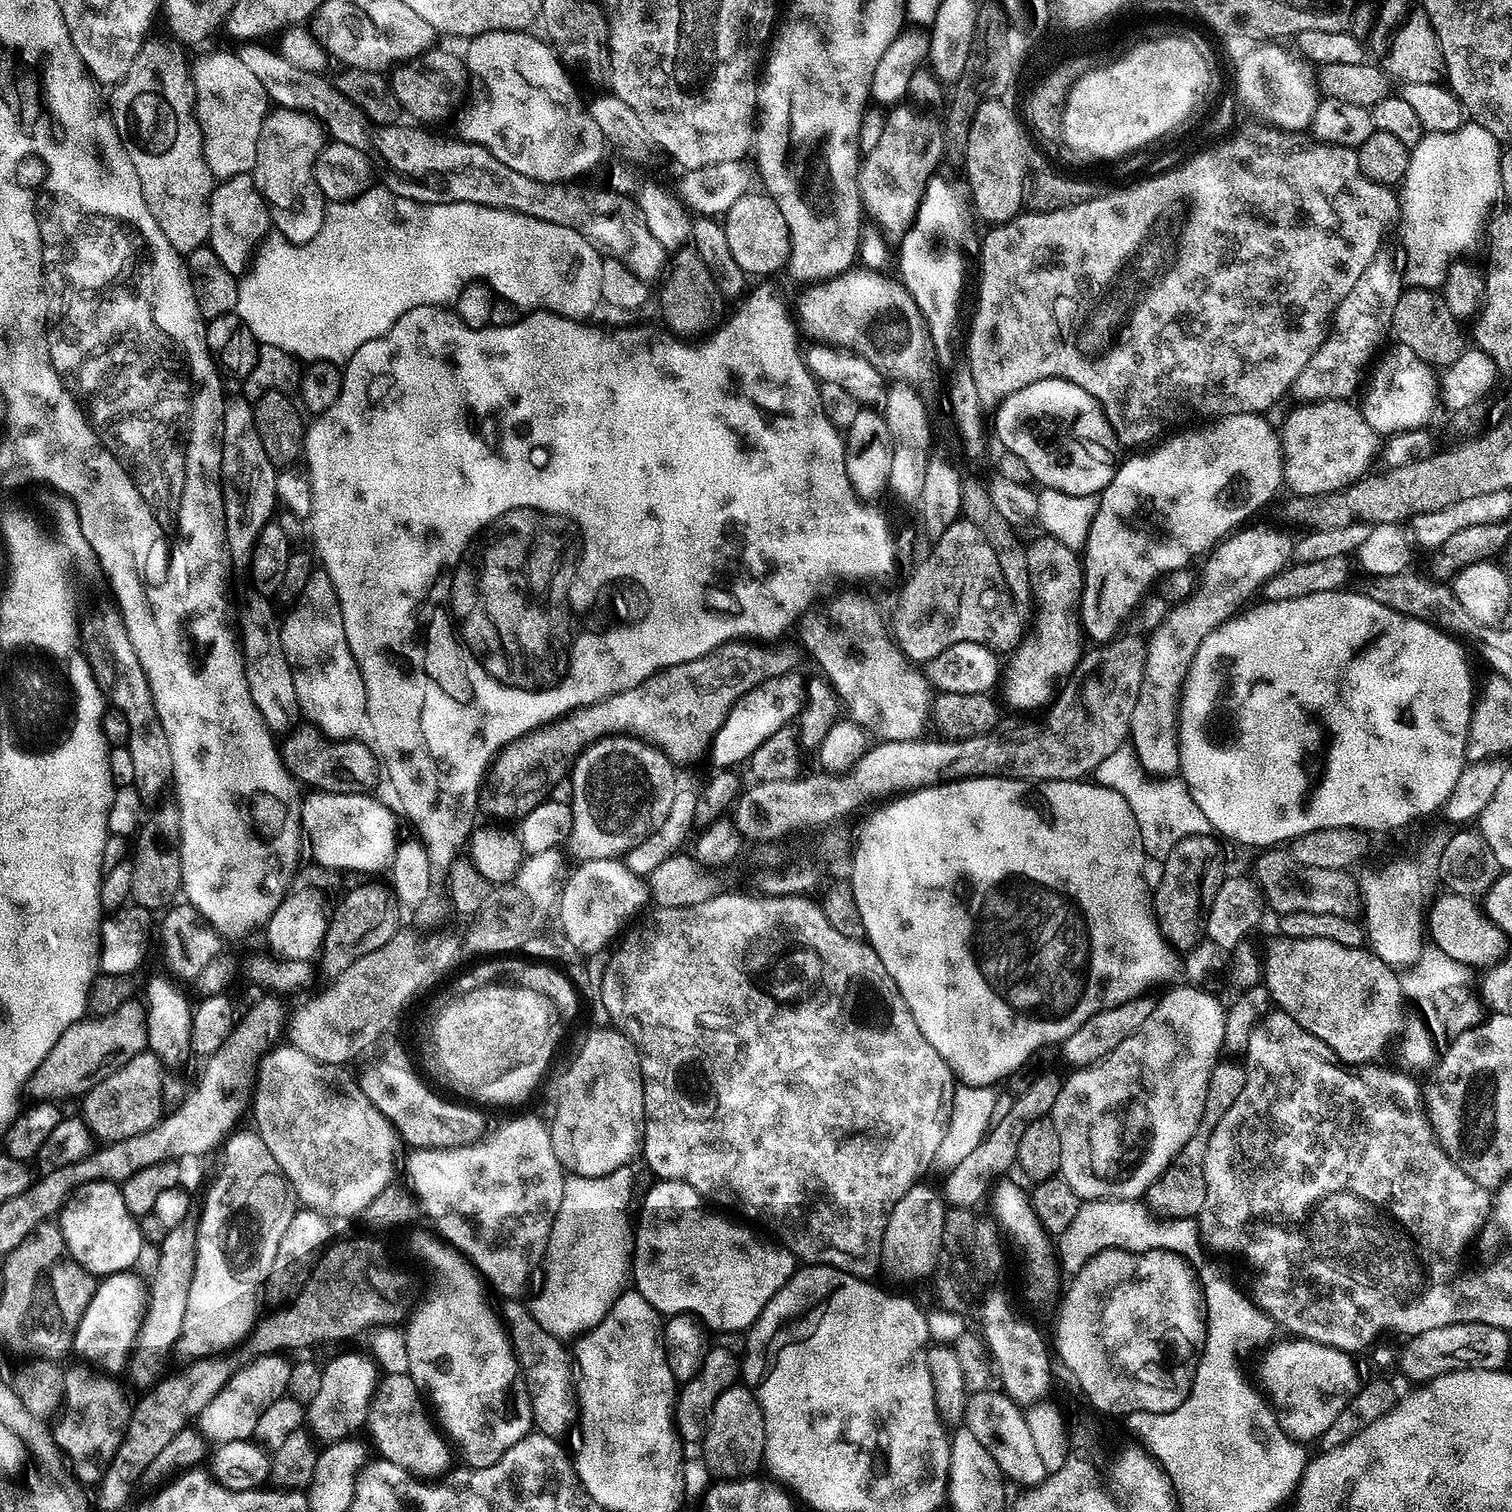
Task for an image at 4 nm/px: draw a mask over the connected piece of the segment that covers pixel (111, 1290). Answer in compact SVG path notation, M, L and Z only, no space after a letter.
M132 1270L115 1272L113 1276L105 1276L97 1283L94 1298L82 1316L72 1343L72 1352L80 1355L81 1361L93 1362L112 1374L116 1374L120 1367L125 1367L130 1353L135 1349L140 1326L148 1309L149 1285L140 1281L134 1273Z

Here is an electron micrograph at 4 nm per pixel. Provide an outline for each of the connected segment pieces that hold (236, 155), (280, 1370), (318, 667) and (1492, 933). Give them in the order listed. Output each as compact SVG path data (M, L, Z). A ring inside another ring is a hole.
M228 50L204 52L195 62L193 60L190 67L195 88L197 120L201 131L210 134L210 167L213 177L223 180L251 173L262 151L262 138L256 134L242 134L234 126L258 124L258 128L262 132L265 131L266 110L270 107L270 100L262 83L237 53ZM234 99L239 100L234 103Z
M280 1354L258 1356L249 1359L249 1364L241 1363L233 1371L226 1386L222 1386L222 1390L218 1390L218 1394L214 1394L214 1398L210 1398L208 1405L200 1411L198 1429L208 1442L225 1444L255 1437L263 1411L288 1391L292 1364L282 1357Z
M317 570L317 572L309 574L308 581L304 584L304 593L301 594L300 601L296 604L296 609L294 609L288 617L283 617L280 625L280 637L282 638L282 650L286 654L286 658L290 662L292 673L294 674L294 690L298 694L298 702L300 703L300 711L303 719L305 721L313 720L314 723L312 724L315 725L329 741L351 741L353 738L359 737L360 727L362 729L365 727L368 714L368 707L366 706L366 686L364 685L362 674L360 673L360 667L357 666L354 654L346 642L346 630L344 629L344 623L342 622L342 610L340 609L340 603L338 602L338 594L334 590L334 582L330 580L327 572Z
M1444 892L1432 903L1426 914L1428 936L1435 943L1435 949L1450 959L1482 970L1493 967L1510 950L1509 937L1485 915L1483 907L1473 897Z

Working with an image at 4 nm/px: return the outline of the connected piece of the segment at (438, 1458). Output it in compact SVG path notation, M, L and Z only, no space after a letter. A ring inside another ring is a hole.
M407 1371L392 1372L377 1383L376 1392L368 1406L366 1428L372 1431L372 1440L380 1451L377 1453L383 1459L407 1468L417 1477L443 1477L440 1475L452 1464L452 1456L448 1453L449 1441L442 1435L437 1421L426 1407L425 1397Z

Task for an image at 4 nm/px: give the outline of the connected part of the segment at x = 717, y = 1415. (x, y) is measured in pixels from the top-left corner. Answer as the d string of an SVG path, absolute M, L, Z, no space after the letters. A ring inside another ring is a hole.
M733 1386L715 1397L710 1413L712 1425L708 1428L708 1454L712 1457L712 1468L720 1478L748 1478L762 1468L760 1448L766 1434L764 1412L753 1389L740 1387Z

